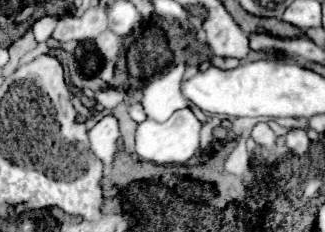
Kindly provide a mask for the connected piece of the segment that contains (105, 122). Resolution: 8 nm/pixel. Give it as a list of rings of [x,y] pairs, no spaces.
[[[103,115],[89,131],[91,151],[105,163],[105,167],[113,165],[117,139],[119,139],[119,121],[115,115]]]

